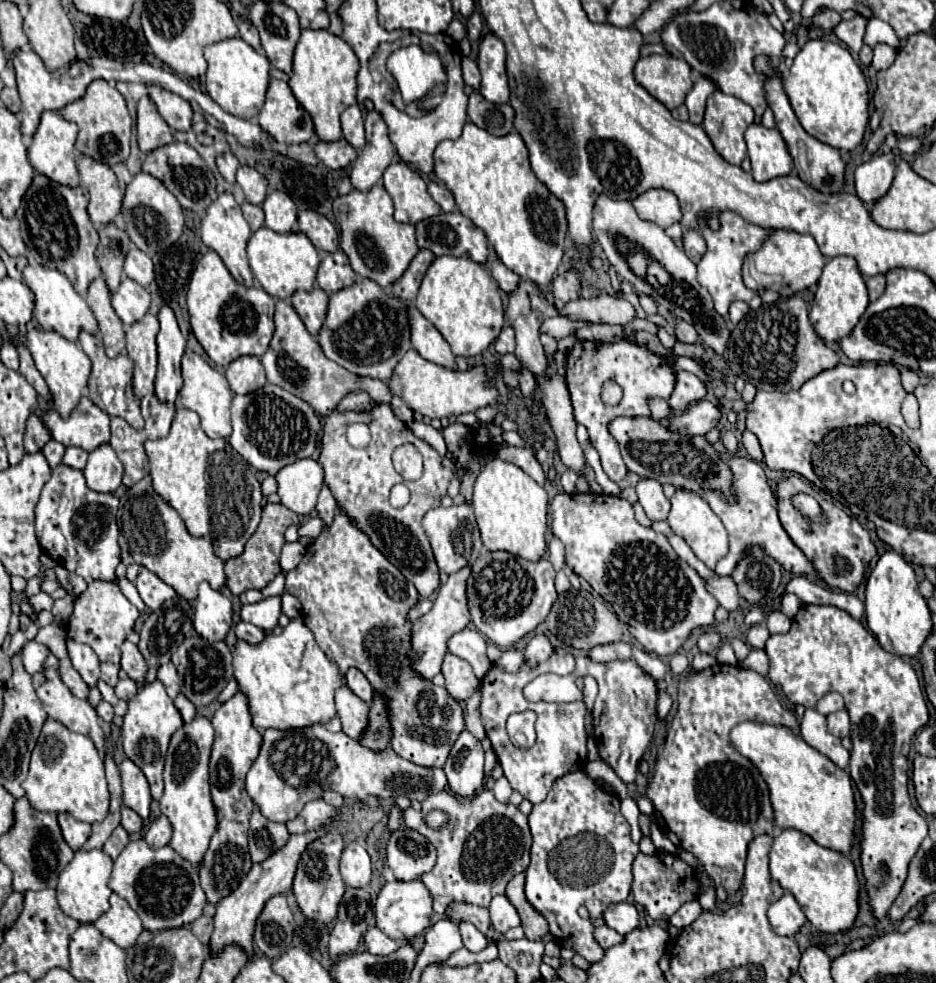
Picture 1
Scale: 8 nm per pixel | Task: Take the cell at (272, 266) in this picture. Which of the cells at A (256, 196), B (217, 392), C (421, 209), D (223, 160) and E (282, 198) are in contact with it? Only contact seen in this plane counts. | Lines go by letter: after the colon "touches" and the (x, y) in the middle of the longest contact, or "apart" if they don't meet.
A: apart
B: apart
C: apart
D: apart
E: touches (277, 232)

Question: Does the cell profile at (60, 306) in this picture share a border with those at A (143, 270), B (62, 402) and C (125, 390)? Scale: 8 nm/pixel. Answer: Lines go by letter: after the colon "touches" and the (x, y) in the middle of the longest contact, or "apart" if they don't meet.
A: apart
B: touches (56, 332)
C: touches (87, 331)

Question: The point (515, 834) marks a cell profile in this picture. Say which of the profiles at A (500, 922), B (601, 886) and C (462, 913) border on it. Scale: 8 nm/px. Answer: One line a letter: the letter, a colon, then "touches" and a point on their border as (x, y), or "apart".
A: touches (494, 896)
B: touches (530, 845)
C: touches (466, 902)

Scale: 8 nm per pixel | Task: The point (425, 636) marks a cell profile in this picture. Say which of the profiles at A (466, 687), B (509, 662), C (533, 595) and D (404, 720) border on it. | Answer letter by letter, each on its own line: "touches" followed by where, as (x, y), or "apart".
A: touches (442, 661)
B: apart
C: touches (466, 594)
D: touches (409, 658)

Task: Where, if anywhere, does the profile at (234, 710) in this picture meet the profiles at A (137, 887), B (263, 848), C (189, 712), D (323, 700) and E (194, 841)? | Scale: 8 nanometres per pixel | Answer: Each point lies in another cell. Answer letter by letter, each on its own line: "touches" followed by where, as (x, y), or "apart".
A: touches (202, 887)
B: touches (248, 847)
C: apart
D: touches (249, 711)
E: touches (210, 791)

